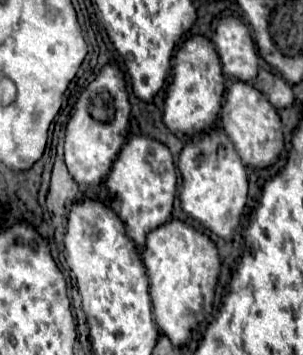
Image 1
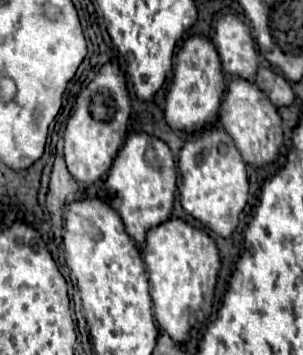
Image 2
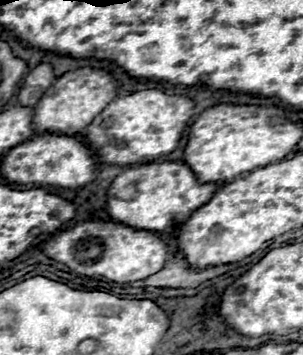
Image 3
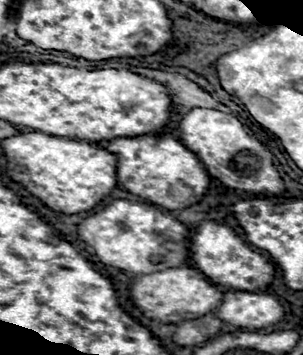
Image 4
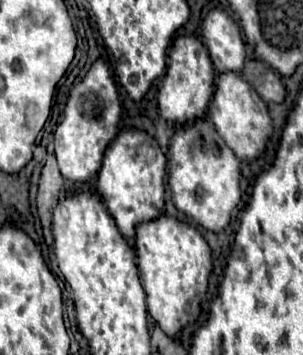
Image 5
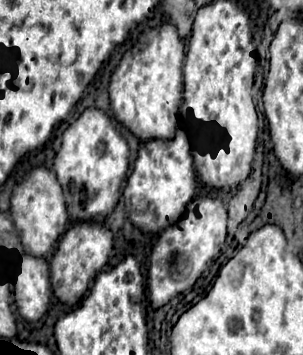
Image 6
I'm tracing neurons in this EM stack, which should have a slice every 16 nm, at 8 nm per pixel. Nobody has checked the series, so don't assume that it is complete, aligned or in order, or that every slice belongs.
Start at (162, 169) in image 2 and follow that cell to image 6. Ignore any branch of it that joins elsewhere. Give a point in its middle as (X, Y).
(163, 179)

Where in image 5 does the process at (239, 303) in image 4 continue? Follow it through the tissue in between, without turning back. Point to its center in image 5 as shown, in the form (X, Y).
(226, 47)

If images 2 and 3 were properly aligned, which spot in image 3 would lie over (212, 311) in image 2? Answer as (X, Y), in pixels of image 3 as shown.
(270, 102)

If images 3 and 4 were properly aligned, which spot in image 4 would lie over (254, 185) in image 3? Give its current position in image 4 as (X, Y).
(70, 124)

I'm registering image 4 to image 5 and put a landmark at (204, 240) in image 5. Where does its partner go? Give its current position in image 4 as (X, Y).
(78, 212)

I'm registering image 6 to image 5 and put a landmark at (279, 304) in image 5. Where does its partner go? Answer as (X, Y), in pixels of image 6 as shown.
(58, 18)

